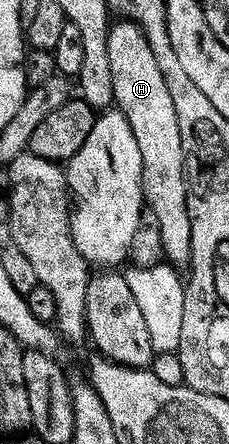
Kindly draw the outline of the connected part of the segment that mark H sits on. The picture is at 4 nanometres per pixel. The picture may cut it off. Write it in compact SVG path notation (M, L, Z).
M125 18L117 22L119 24L114 22L109 25L107 34L113 103L117 111L128 118L128 126L132 126L136 146L140 146L142 195L149 211L156 214L164 257L175 266L186 266L190 263L192 230L186 209L187 173L184 171L184 153L176 106L172 106L172 94L168 94L168 86L164 82L163 65L156 62L152 46L148 46L148 38L144 38L142 29L134 21Z

